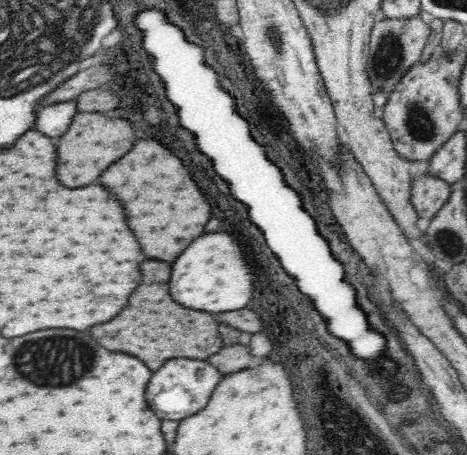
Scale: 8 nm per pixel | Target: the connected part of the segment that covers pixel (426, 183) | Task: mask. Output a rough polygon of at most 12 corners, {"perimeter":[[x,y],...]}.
{"perimeter":[[429,175],[412,184],[411,205],[432,219],[450,197],[450,184]]}

